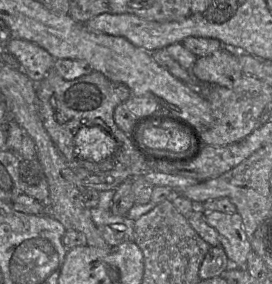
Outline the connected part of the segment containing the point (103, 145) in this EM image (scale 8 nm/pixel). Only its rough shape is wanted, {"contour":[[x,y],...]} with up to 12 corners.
{"contour":[[81,127],[75,154],[101,163],[117,149],[103,127]]}

